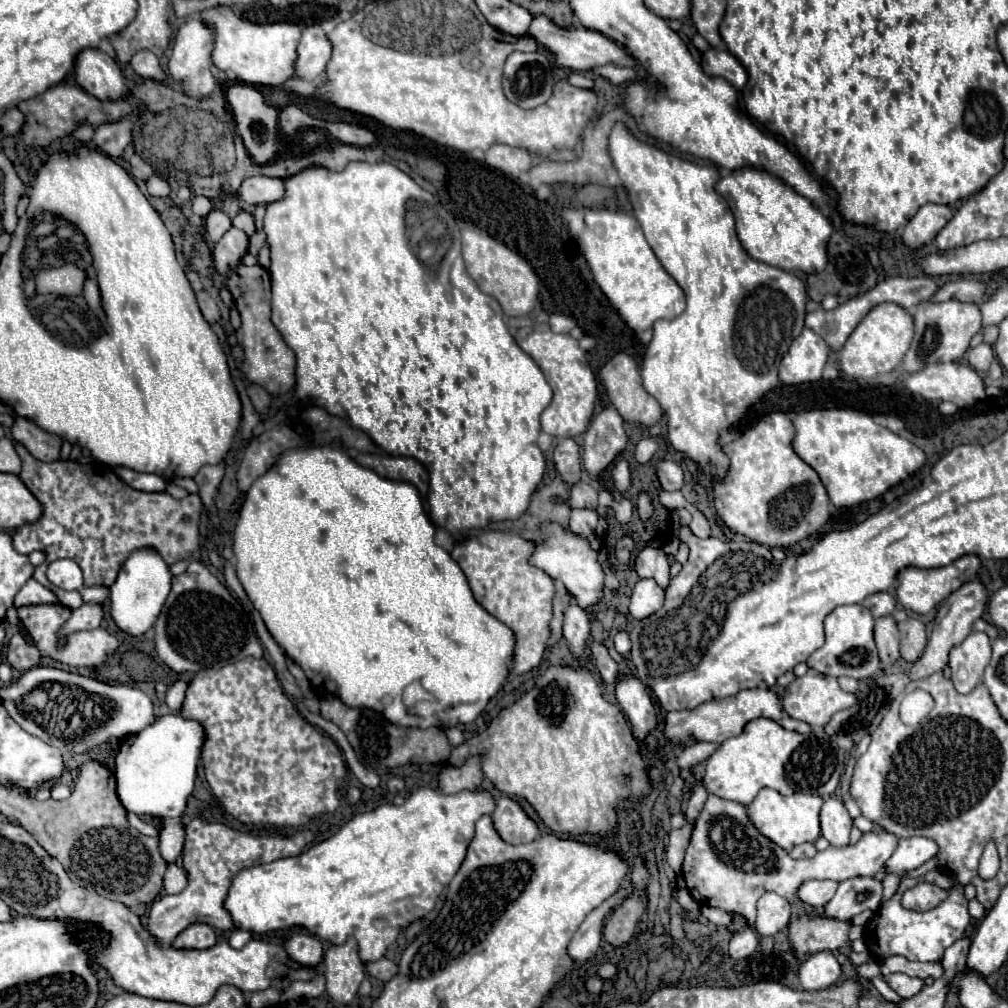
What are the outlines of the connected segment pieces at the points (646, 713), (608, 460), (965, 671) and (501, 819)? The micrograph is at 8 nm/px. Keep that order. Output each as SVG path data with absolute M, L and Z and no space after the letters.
M621 674L615 684L615 696L623 712L631 718L635 738L645 738L657 726L657 712L647 686L633 674Z
M613 406L603 408L585 432L583 468L587 470L589 478L599 482L601 474L613 464L625 446L627 434L623 430L623 418Z
M971 632L959 646L949 652L949 668L955 690L967 694L981 680L991 658L991 640L985 632Z
M505 794L497 800L497 808L493 812L493 824L501 834L501 838L509 844L533 842L539 836L539 824L525 814L519 802L515 802Z

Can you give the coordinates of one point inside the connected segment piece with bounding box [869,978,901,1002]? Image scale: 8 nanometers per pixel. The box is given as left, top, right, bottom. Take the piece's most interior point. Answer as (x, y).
(884, 989)

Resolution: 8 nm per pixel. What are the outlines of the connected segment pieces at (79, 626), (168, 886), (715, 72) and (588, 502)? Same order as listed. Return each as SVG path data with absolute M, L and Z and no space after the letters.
M83 604L81 608L73 610L71 618L65 622L61 636L67 636L71 632L79 630L93 630L101 624L103 620L103 606L101 604Z
M169 864L165 872L165 892L167 894L179 894L187 886L187 874L177 864Z
M707 50L703 54L703 70L705 74L709 76L719 76L719 78L725 78L727 82L731 82L737 90L743 90L745 88L745 82L747 82L747 74L745 74L745 68L741 66L741 62L731 56L729 52L725 50Z
M577 482L569 496L571 508L597 508L597 490L587 482Z

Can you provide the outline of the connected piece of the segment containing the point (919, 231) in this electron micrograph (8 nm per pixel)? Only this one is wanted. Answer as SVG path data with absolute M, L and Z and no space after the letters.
M931 202L921 206L917 214L903 228L903 234L901 234L903 242L913 250L933 242L933 238L949 222L949 218L953 218L951 206L931 204Z

